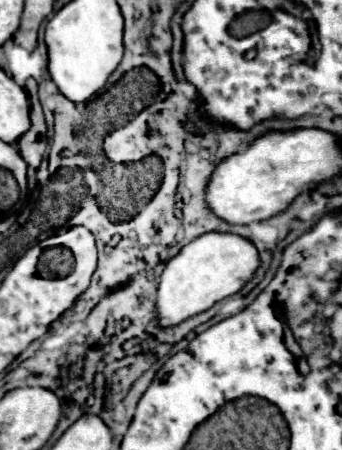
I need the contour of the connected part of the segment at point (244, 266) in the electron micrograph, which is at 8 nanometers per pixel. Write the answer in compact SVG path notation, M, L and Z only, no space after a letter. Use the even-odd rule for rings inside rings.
M204 233L188 243L176 257L166 263L158 287L158 319L162 327L176 325L192 315L210 309L214 303L238 293L260 267L256 245L234 233Z

